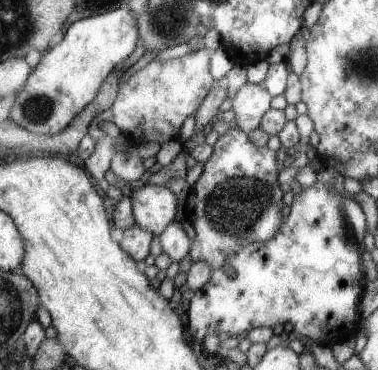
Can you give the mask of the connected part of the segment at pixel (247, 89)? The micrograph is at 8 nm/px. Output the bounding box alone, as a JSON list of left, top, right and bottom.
[231,82,272,135]

